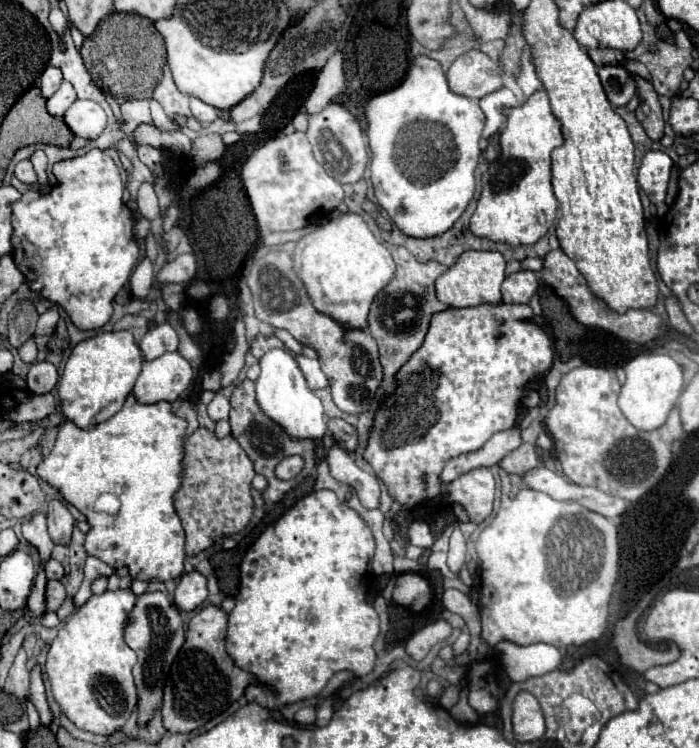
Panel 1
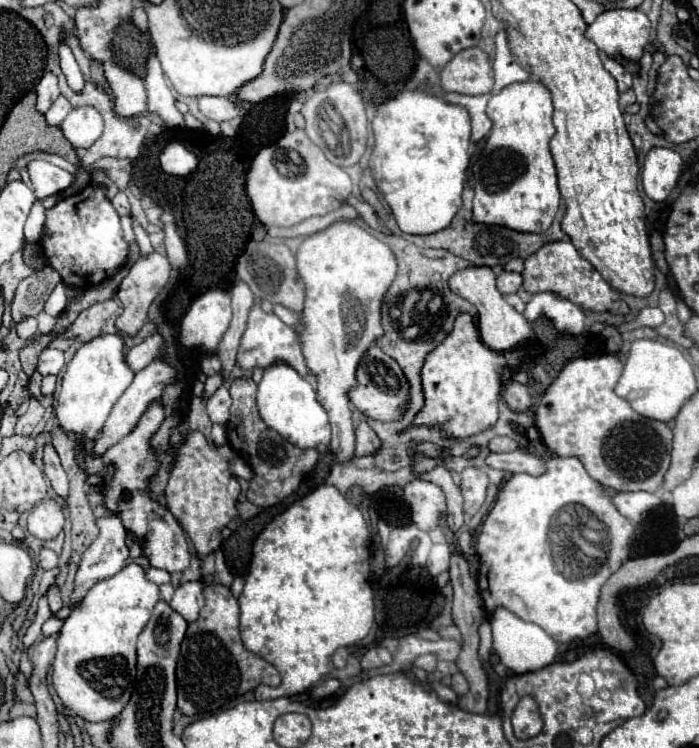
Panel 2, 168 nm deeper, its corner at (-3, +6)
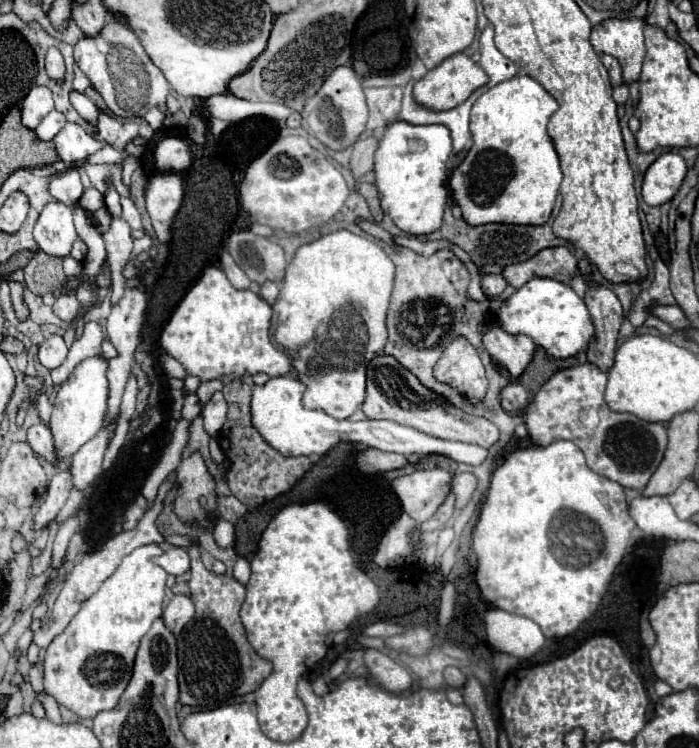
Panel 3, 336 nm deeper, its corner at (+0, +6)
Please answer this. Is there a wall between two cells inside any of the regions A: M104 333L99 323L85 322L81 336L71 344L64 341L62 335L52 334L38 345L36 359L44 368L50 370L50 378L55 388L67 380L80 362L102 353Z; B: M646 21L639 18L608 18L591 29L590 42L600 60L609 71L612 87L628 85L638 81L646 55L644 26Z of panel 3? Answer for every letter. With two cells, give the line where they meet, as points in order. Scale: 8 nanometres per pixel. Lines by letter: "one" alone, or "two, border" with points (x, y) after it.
A: two, border (69, 344), (66, 357), (58, 366), (50, 371)
B: two, border (600, 55), (606, 53), (612, 55), (617, 60), (622, 77), (626, 82)

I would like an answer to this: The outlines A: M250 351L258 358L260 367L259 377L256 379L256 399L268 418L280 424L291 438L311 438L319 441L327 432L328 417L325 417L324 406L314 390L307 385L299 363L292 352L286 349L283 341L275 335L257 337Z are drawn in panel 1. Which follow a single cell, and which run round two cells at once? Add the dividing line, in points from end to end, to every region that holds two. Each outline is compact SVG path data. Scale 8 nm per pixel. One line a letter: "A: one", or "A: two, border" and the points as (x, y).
A: two, border (285, 348), (279, 346), (270, 347), (258, 358)

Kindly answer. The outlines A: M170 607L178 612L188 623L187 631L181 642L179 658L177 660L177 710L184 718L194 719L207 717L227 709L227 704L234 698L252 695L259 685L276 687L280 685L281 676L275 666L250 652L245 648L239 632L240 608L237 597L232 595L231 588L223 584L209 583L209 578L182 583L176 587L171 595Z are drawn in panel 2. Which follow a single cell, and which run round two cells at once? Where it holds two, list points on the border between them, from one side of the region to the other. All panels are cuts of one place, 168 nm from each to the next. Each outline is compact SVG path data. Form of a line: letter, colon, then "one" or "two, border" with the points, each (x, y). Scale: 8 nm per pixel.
A: two, border (208, 583), (202, 588), (204, 603), (198, 612), (198, 617), (188, 623)

